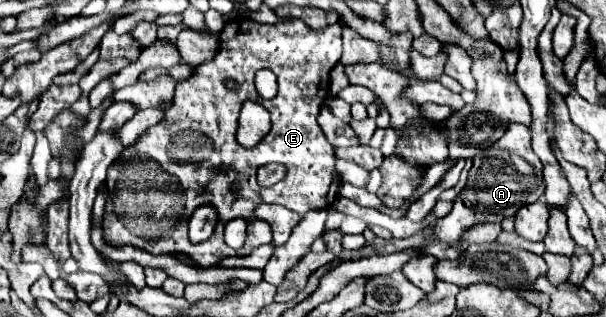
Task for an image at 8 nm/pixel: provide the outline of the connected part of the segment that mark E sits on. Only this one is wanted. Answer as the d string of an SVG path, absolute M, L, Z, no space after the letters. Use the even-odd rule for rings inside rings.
M237 17L237 19L231 19L223 33L219 35L219 51L215 55L215 59L199 65L193 69L193 75L185 81L181 81L175 89L173 103L169 109L165 111L165 121L169 123L169 128L183 129L176 133L172 133L173 141L169 144L171 148L165 147L167 156L168 151L176 151L176 160L170 163L170 160L166 160L166 157L157 161L158 165L165 172L173 175L177 180L187 183L192 183L192 176L196 170L201 167L201 173L203 173L203 181L199 181L199 185L188 185L185 187L185 209L183 211L193 211L197 205L213 205L217 209L217 215L219 215L219 221L217 221L217 227L215 227L215 233L203 241L203 243L197 243L197 245L191 245L191 241L187 239L187 231L185 235L179 235L179 237L169 237L169 243L167 243L167 253L185 253L189 255L195 265L201 265L201 267L213 267L221 257L225 255L237 255L235 249L227 247L225 241L223 241L223 227L227 221L235 219L235 217L243 217L247 219L249 227L247 227L247 245L243 249L255 249L263 243L271 243L273 235L271 235L271 227L269 223L261 221L261 219L255 219L253 217L253 209L259 205L259 203L277 203L277 205L283 205L299 215L305 215L307 211L313 211L313 209L327 209L327 205L331 205L337 197L337 191L341 187L341 177L337 175L335 171L335 153L333 153L333 147L331 143L327 141L327 137L321 133L321 127L317 125L317 113L321 111L321 105L329 93L329 71L335 67L335 63L341 59L341 25L331 25L327 29L321 29L321 31L313 31L309 29L301 19L293 19L289 23L281 23L281 25L261 25L253 19L243 19L243 17ZM257 69L271 69L275 75L277 75L277 83L279 83L279 93L265 101L257 95L255 91L255 85L253 85L253 77L255 77L255 71ZM223 79L239 79L239 89L237 91L227 91L225 85L223 85ZM243 101L257 101L257 103L263 103L268 111L271 111L271 131L263 137L263 141L259 141L253 149L245 149L241 147L237 141L235 141L235 131L237 131L237 117L239 117L239 111L241 111L241 105ZM207 153L213 155L213 159L207 157ZM265 163L285 163L285 167L289 167L285 179L273 187L261 187L255 179L255 169L265 165Z

